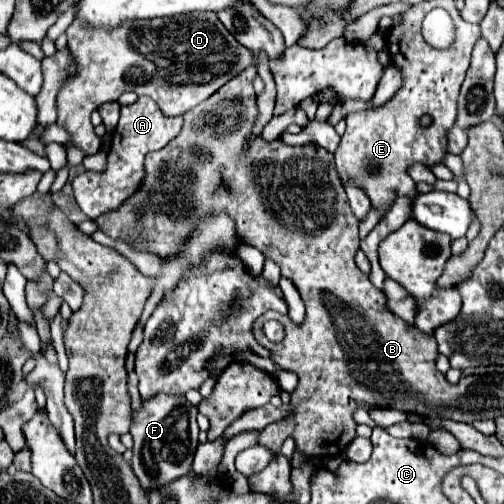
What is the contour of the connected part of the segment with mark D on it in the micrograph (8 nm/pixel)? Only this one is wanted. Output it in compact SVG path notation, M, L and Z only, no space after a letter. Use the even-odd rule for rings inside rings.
M208 12L152 18L140 28L122 26L110 34L88 30L74 20L66 36L76 72L62 82L56 98L56 124L70 134L66 146L76 146L86 156L96 154L100 148L100 138L90 124L90 114L100 104L114 102L124 92L136 92L138 96L150 96L166 116L182 116L246 70L254 60L254 54L236 42L218 16ZM134 70L142 76L132 76Z

